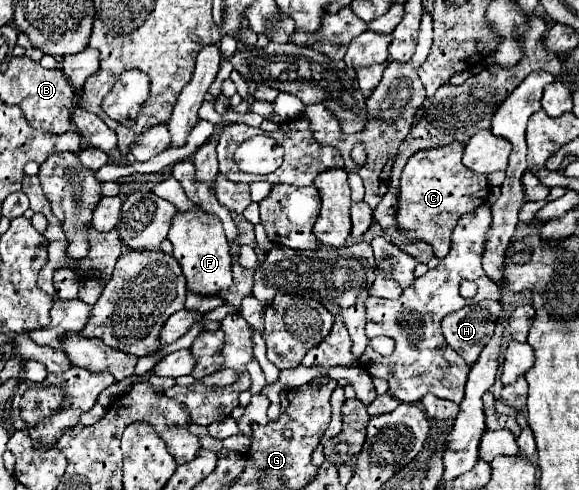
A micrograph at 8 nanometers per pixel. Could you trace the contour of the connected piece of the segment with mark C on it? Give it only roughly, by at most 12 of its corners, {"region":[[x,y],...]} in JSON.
{"region":[[464,143],[416,151],[402,169],[400,229],[450,251],[456,219],[484,205]]}

